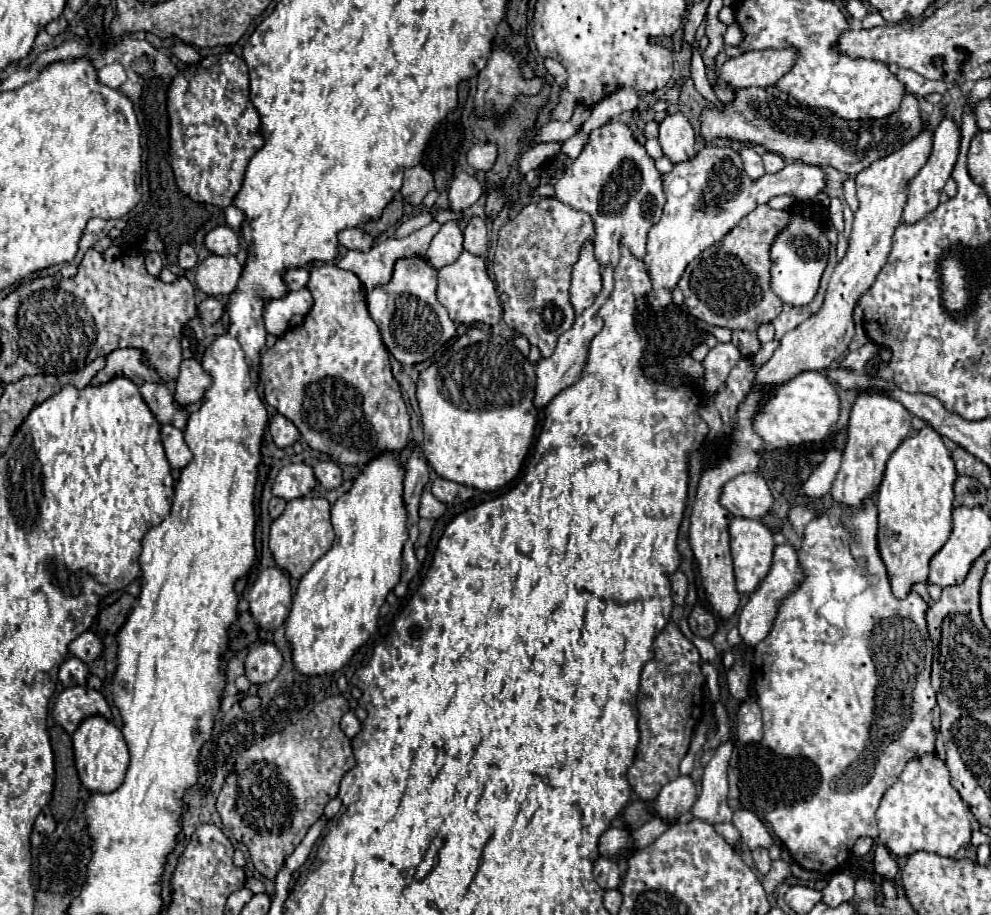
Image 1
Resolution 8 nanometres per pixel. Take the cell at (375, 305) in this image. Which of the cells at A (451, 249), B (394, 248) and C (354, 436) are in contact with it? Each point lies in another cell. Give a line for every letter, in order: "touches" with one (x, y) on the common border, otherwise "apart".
A: touches (429, 264)
B: touches (392, 270)
C: touches (375, 323)

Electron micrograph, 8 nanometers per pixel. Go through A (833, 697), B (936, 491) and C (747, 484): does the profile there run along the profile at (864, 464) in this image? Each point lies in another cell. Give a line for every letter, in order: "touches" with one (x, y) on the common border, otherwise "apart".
A: touches (854, 506)
B: touches (888, 459)
C: apart

